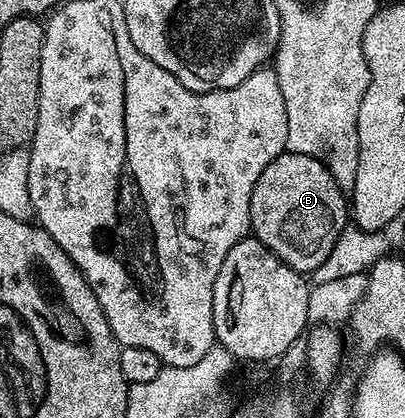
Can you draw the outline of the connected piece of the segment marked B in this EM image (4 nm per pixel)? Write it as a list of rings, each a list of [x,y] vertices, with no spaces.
[[[284,151],[257,177],[251,198],[250,234],[260,239],[285,265],[309,273],[329,257],[329,249],[349,223],[349,199],[322,159]]]

